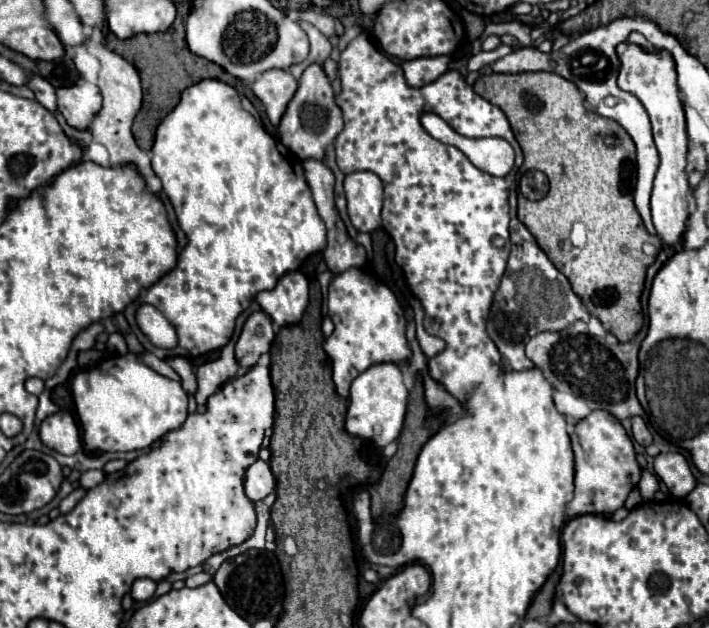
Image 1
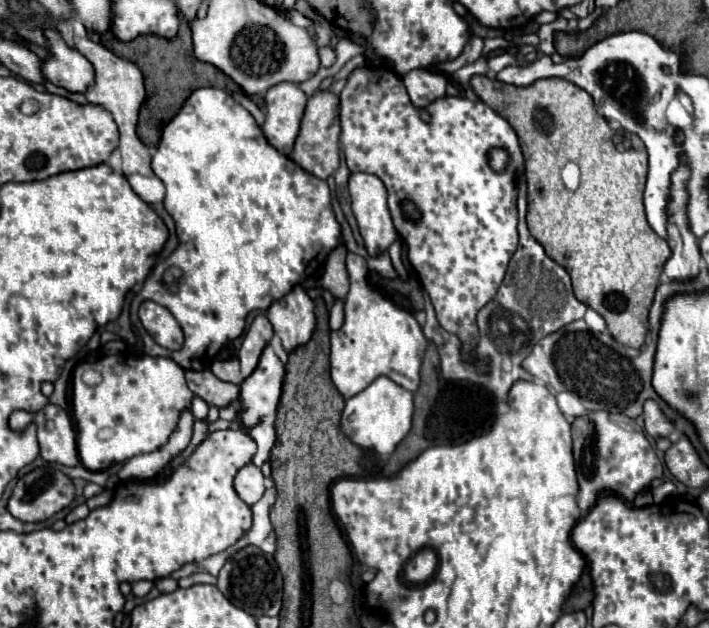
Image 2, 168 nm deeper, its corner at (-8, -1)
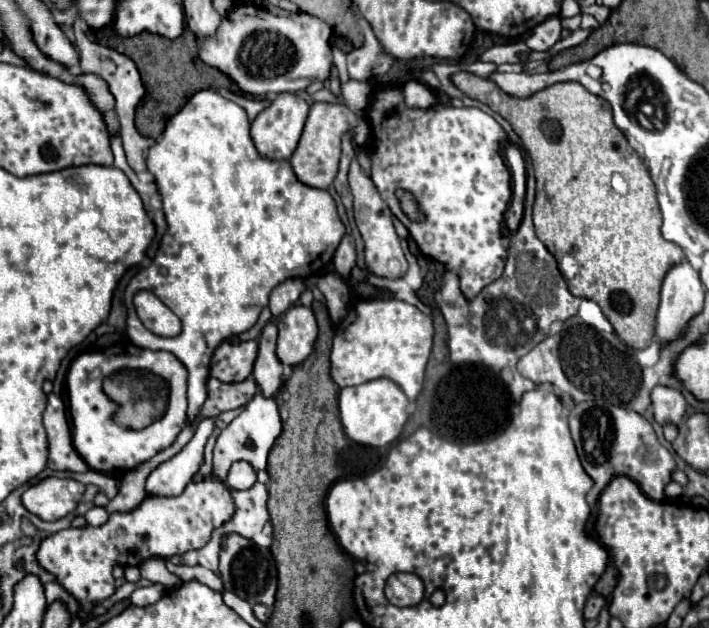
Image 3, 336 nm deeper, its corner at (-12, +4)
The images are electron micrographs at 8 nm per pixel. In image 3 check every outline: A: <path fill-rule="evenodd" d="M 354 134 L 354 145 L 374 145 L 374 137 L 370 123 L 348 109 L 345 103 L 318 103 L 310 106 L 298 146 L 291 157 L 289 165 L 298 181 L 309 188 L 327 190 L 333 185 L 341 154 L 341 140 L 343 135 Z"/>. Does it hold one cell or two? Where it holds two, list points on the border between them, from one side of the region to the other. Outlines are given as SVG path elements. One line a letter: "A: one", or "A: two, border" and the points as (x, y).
A: one

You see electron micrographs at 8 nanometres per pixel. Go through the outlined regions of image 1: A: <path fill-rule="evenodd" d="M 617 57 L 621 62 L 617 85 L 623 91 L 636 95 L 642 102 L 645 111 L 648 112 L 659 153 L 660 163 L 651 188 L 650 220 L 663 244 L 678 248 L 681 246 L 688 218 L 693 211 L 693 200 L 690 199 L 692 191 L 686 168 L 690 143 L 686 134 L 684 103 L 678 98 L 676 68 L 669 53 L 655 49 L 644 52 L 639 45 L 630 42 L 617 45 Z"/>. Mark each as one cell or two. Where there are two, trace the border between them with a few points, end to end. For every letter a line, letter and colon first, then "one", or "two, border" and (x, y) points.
A: one

